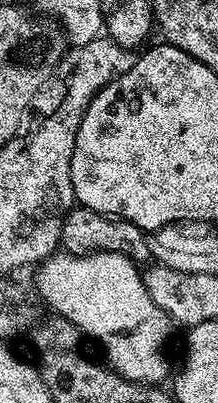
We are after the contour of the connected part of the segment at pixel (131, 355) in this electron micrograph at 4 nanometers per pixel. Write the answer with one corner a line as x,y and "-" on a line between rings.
62,250
40,262
37,267
36,288
41,298
55,314
72,322
87,339
96,340
106,357
107,365
122,377
151,386
163,383
170,370
166,344
174,330
173,321
160,310
148,294
145,277
139,265
126,255
93,252
91,255
71,256

